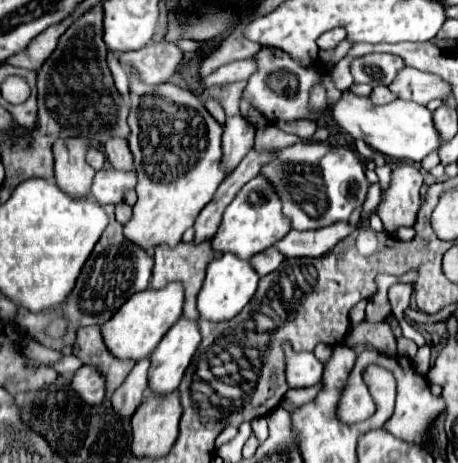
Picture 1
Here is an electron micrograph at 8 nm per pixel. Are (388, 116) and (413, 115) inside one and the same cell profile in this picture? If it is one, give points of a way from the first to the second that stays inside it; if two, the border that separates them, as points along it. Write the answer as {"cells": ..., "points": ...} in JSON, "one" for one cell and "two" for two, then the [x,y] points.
{"cells":"one","points":[[401,115]]}

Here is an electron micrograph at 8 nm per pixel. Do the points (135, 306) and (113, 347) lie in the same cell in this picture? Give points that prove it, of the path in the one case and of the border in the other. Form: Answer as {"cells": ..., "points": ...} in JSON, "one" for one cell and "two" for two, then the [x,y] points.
{"cells":"one","points":[[125,326]]}

